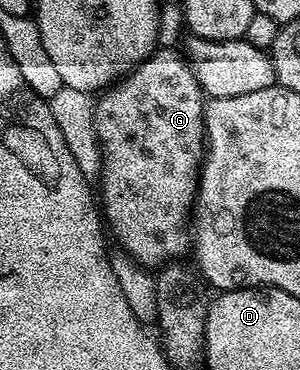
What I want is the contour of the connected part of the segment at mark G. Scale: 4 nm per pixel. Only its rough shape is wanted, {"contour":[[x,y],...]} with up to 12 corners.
{"contour":[[157,49],[95,100],[123,254],[190,251],[204,90]]}

